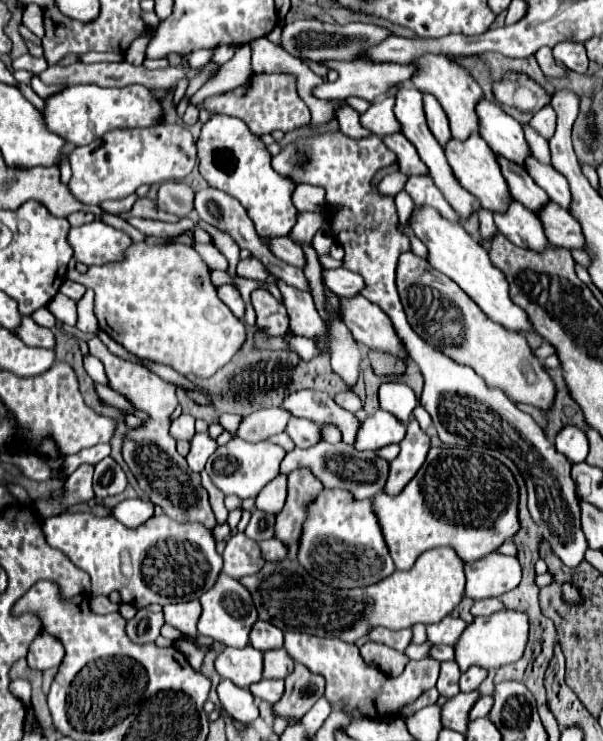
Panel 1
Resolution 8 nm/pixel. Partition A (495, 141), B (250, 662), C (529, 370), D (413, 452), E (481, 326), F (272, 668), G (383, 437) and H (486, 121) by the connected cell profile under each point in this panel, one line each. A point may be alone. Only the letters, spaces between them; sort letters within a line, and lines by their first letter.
A H
B
C E
D
F
G

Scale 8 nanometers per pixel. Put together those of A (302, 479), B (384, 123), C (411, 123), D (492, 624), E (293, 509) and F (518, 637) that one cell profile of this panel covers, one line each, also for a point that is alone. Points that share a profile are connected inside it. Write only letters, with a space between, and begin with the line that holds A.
A E
B
C
D F

